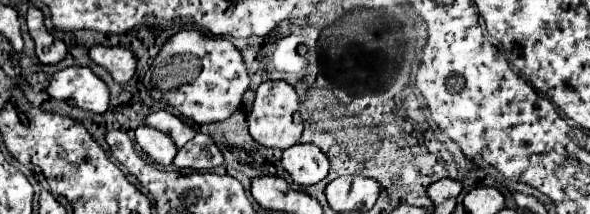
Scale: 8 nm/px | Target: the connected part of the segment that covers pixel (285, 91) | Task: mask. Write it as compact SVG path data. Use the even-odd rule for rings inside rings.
M264 81L256 89L256 101L250 111L248 129L252 139L264 147L288 149L300 141L302 135L302 119L298 113L298 95L286 81Z

